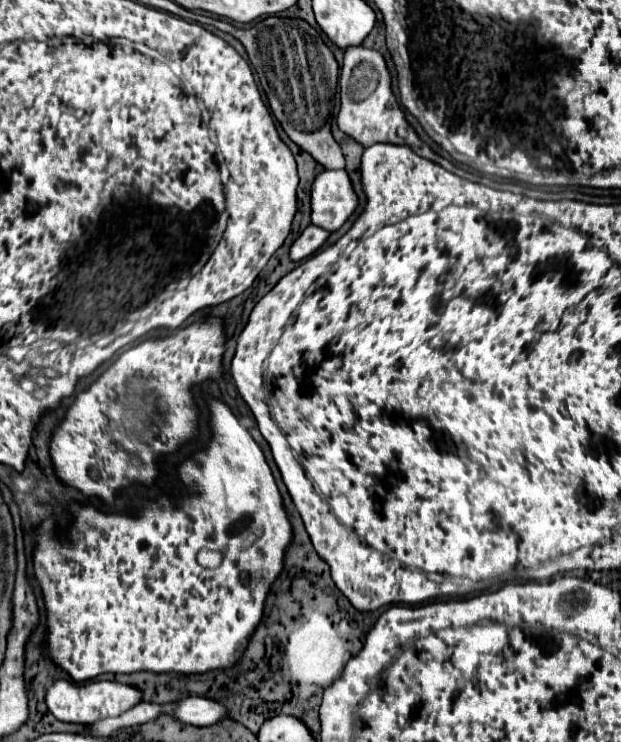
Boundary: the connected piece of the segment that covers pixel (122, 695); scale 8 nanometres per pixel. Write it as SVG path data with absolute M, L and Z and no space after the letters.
M57 679L45 695L45 703L49 711L59 719L67 723L81 723L81 725L93 725L105 717L117 717L131 709L135 703L141 703L143 691L137 687L123 685L119 681L93 681L93 685L75 685L73 681Z

